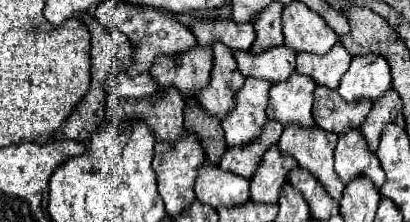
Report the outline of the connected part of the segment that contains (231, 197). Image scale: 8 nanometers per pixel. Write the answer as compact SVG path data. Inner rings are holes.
M208 160L198 166L196 194L198 200L210 206L240 206L250 196L250 180L238 178L238 174L226 174L220 166L210 164Z

